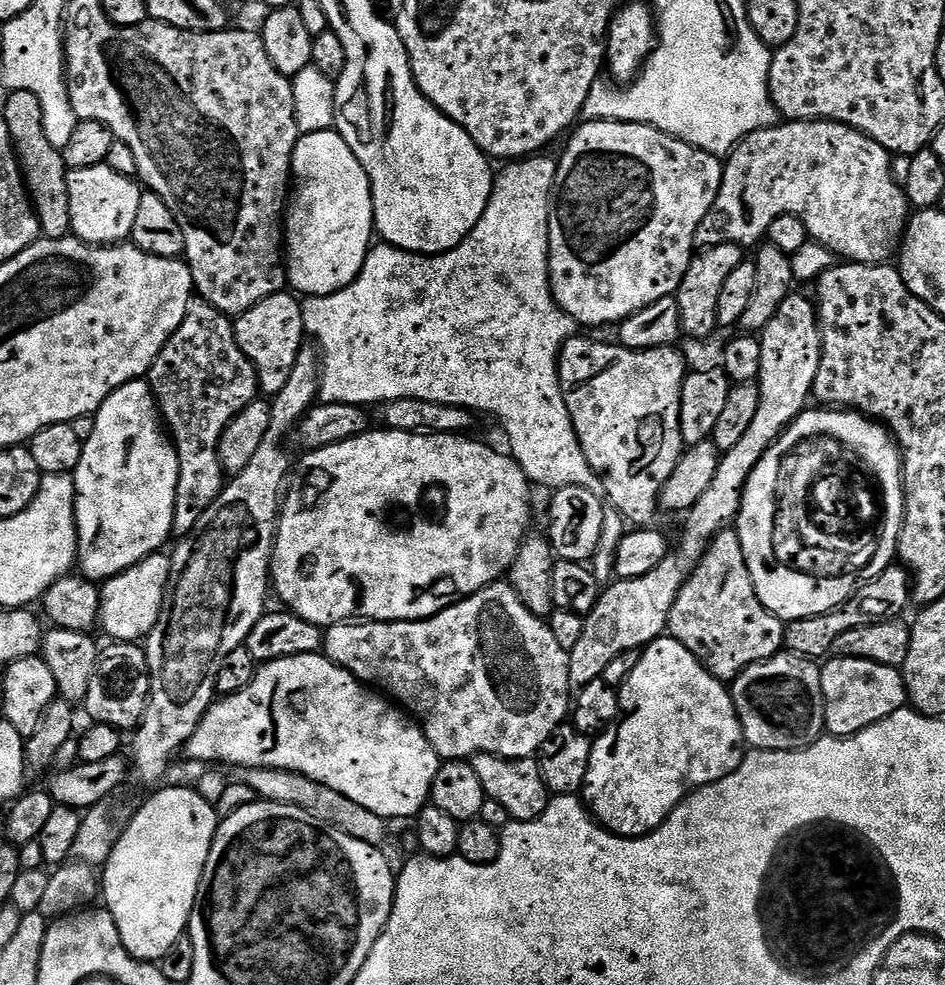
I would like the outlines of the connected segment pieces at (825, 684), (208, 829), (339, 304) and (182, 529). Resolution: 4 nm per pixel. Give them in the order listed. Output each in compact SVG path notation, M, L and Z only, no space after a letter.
M838 656L828 662L828 665L820 668L827 735L853 736L888 719L890 714L905 707L908 689L904 686L901 669L849 656Z
M190 786L190 788L164 788L164 789L163 788L164 787L161 787L159 790L156 790L156 791L161 790L161 792L154 793L153 796L150 797L149 800L146 801L145 804L142 805L141 808L138 809L137 812L133 814L132 821L130 821L128 825L126 826L125 824L123 825L122 831L119 833L119 840L113 847L112 853L110 854L107 863L104 864L102 868L102 871L104 871L104 876L102 872L102 904L104 900L103 907L114 918L114 922L118 926L118 934L120 935L120 937L122 938L122 942L124 943L124 949L131 956L133 956L135 960L143 960L145 962L159 962L159 960L166 954L166 950L170 950L170 946L174 946L174 942L178 942L178 938L187 933L188 919L192 917L192 908L196 904L196 895L198 894L198 886L200 885L200 879L202 878L202 870L206 866L206 858L210 854L210 846L214 842L214 838L216 837L216 830L218 827L218 815L216 816L217 809L210 801L207 801L206 798L200 796L195 787Z
M537 154L527 158L521 158L515 162L508 162L503 165L504 168L495 173L492 181L492 193L488 199L488 205L486 210L482 214L482 218L478 222L478 226L474 226L474 230L470 230L468 237L460 243L454 250L444 252L440 256L421 256L414 252L407 252L401 248L395 248L392 244L386 244L383 242L377 243L375 247L369 251L367 258L364 259L364 269L358 274L358 278L350 286L346 286L342 290L338 290L334 294L329 296L309 296L303 301L302 307L304 310L304 330L309 337L312 336L317 340L315 343L318 345L319 355L322 357L322 371L320 373L320 395L319 399L326 404L359 404L361 406L379 406L388 400L397 400L398 398L422 398L426 402L442 402L446 406L462 406L463 408L469 408L474 413L483 414L485 412L488 416L493 416L494 419L500 420L500 424L504 427L504 432L508 435L508 444L510 449L510 455L513 460L519 464L521 470L528 475L529 481L533 485L541 484L542 487L548 488L547 490L555 490L558 488L565 488L571 484L577 484L583 488L592 488L597 483L598 477L592 468L586 462L586 454L582 450L582 446L578 442L578 434L574 430L572 425L572 419L570 418L570 410L566 406L564 401L565 392L560 388L560 351L562 346L568 341L574 334L574 321L560 309L560 305L557 304L555 297L552 296L552 281L548 278L548 223L552 217L552 206L554 203L554 193L557 191L558 185L556 182L556 166L557 161L551 160L548 154Z
M199 298L188 307L182 326L148 371L148 385L156 395L160 415L178 454L178 490L174 498L172 536L189 536L198 518L224 489L226 473L220 461L220 439L239 412L258 398L260 384L252 363L242 354L232 329L233 321Z

